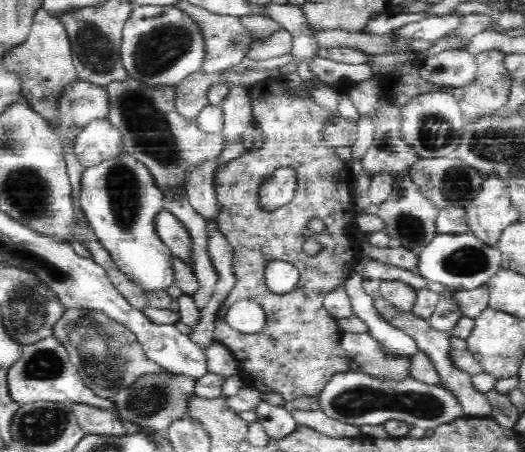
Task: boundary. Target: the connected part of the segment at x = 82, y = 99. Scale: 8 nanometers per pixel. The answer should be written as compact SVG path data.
M78 81L63 94L63 122L77 121L83 128L88 122L108 119L111 114L111 97L107 87Z

